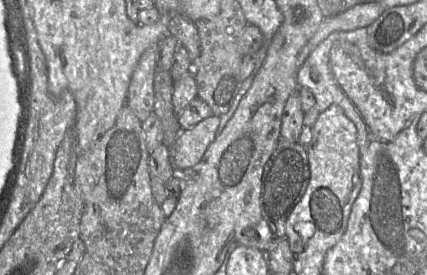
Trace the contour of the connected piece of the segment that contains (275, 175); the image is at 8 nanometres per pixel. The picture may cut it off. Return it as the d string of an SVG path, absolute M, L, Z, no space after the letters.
M280 137L274 152L265 163L262 171L259 206L261 216L266 223L238 232L235 237L236 244L257 248L265 255L275 249L279 240L286 237L286 221L304 195L309 181L310 167L306 146L299 141L293 142Z

